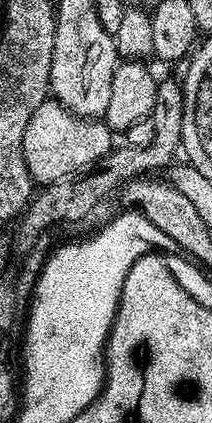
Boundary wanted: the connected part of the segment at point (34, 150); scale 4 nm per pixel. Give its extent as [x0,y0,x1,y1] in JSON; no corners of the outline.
[23,99,115,187]

